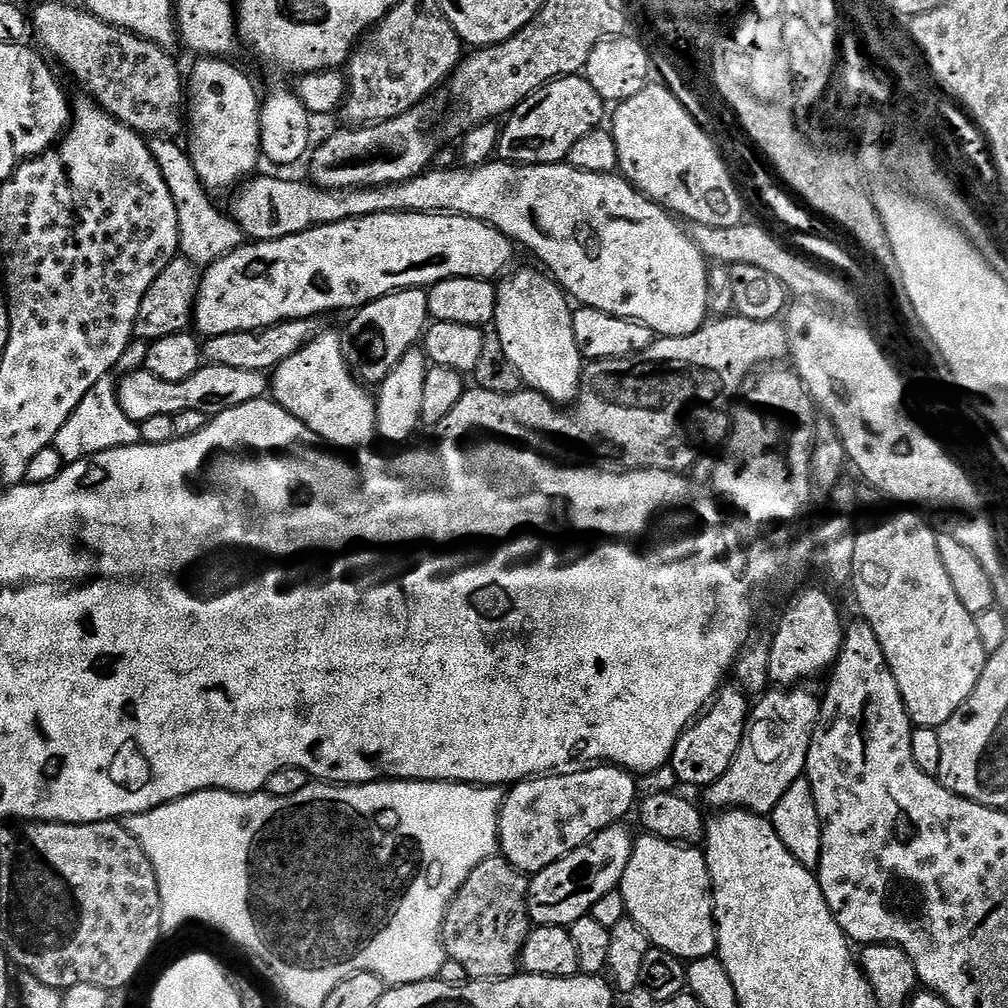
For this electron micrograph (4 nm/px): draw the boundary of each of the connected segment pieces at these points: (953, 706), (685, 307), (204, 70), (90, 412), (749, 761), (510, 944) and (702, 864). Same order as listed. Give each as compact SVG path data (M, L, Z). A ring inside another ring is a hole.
M883 499L880 500L874 501L865 510L864 517L859 517L858 520L856 537L854 538L854 570L852 571L850 591L856 595L856 604L860 607L859 615L871 626L874 634L878 634L878 646L882 646L882 654L886 654L890 674L894 674L894 682L898 682L902 702L906 706L908 717L911 718L913 725L917 728L935 728L938 730L964 705L966 698L970 698L970 694L974 694L974 686L978 686L978 678L982 678L982 670L986 666L990 653L982 650L976 617L970 614L970 610L966 610L966 606L962 606L962 601L958 599L958 593L954 591L950 577L946 574L942 558L938 554L937 529L931 523L928 525L924 521L927 519L919 511L907 506L897 506L895 503L885 502Z
M489 162L475 167L459 167L433 167L431 170L425 170L420 176L397 184L383 184L377 188L331 190L317 188L308 182L299 184L296 180L283 180L280 176L257 175L239 185L235 193L237 196L232 200L230 216L244 232L245 237L252 242L286 238L304 232L307 228L315 228L318 224L366 218L370 214L430 212L469 216L497 228L519 247L521 244L522 247L529 248L545 264L543 267L552 279L577 305L602 310L618 318L637 320L650 326L652 333L660 338L694 334L709 319L709 261L705 260L700 248L692 241L691 235L685 229L683 232L667 211L636 191L623 175L590 174L570 167L567 162Z
M200 58L195 61L197 64L193 66L192 73L186 76L186 137L188 136L188 144L186 143L186 151L189 158L193 162L194 170L197 171L198 178L207 188L209 193L224 192L227 188L235 189L241 182L247 181L249 177L257 171L255 170L259 164L262 164L262 153L260 151L260 105L261 97L256 97L256 88L252 85L252 80L240 68L235 68L228 58Z
M106 375L99 380L94 390L90 390L90 394L86 394L86 398L78 402L74 414L66 418L66 426L58 430L54 446L58 454L62 454L65 464L73 464L94 454L102 454L102 450L114 450L141 443L140 425L126 418L126 414L122 414L122 406L118 406L116 393L117 381L112 379L111 375Z
M797 686L783 690L769 690L751 705L748 727L745 728L744 737L738 746L738 754L734 754L734 762L730 762L730 770L726 770L726 774L722 774L722 778L718 778L718 782L709 784L707 788L703 789L702 796L704 796L705 802L708 803L710 807L716 808L712 810L743 810L752 812L755 816L768 816L774 810L774 806L778 806L778 802L782 799L782 794L786 794L786 790L790 790L790 786L794 786L794 782L805 775L804 767L806 766L806 758L810 750L810 742L814 738L814 730L816 729L816 723L820 717L821 706L821 701L818 699L818 696L815 696L812 692L807 692L806 689L807 687Z
M499 854L478 862L478 866L470 870L470 878L462 882L458 894L448 904L444 924L440 927L440 941L444 943L445 957L458 962L465 977L472 980L505 980L508 976L517 975L522 946L530 931L528 882L529 877L525 873L519 872Z
M641 835L632 845L626 874L620 879L618 891L624 899L627 919L638 922L648 935L651 947L674 954L679 960L701 960L716 952L716 910L712 902L712 879L703 851L696 846L671 844L657 836Z

